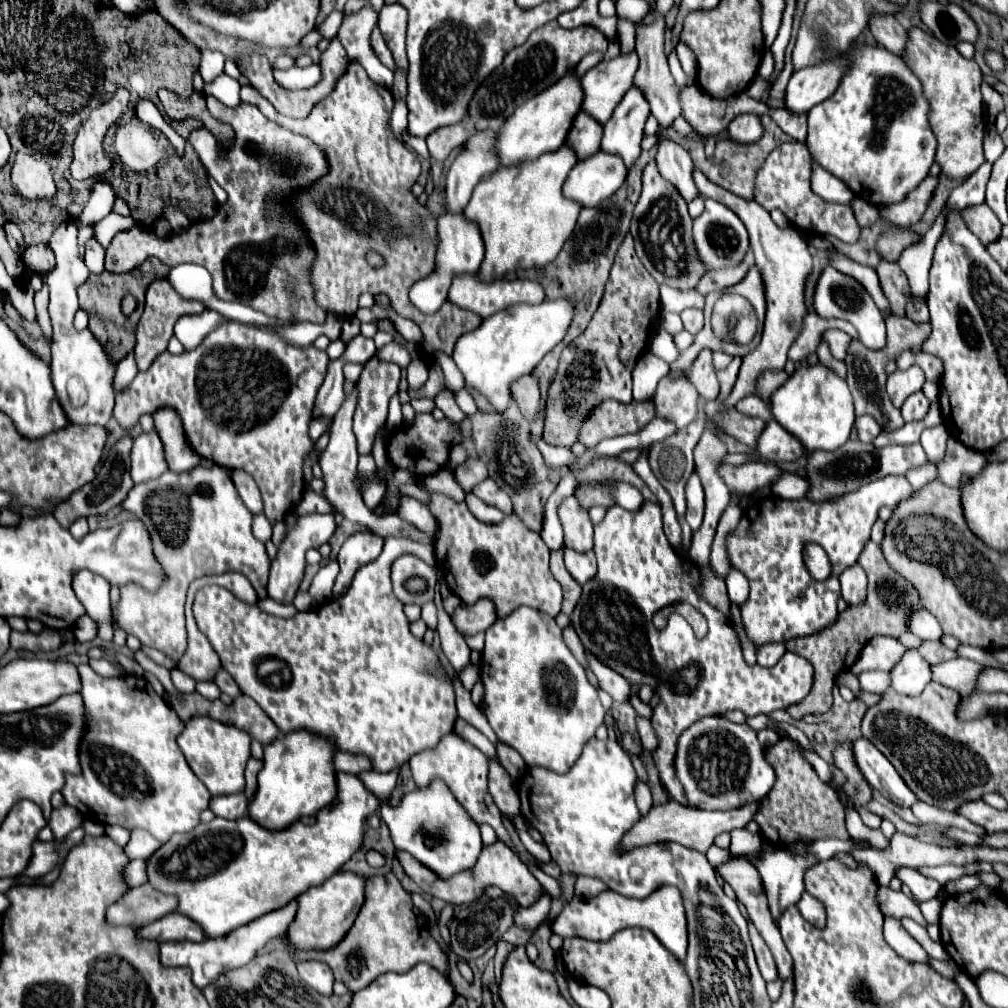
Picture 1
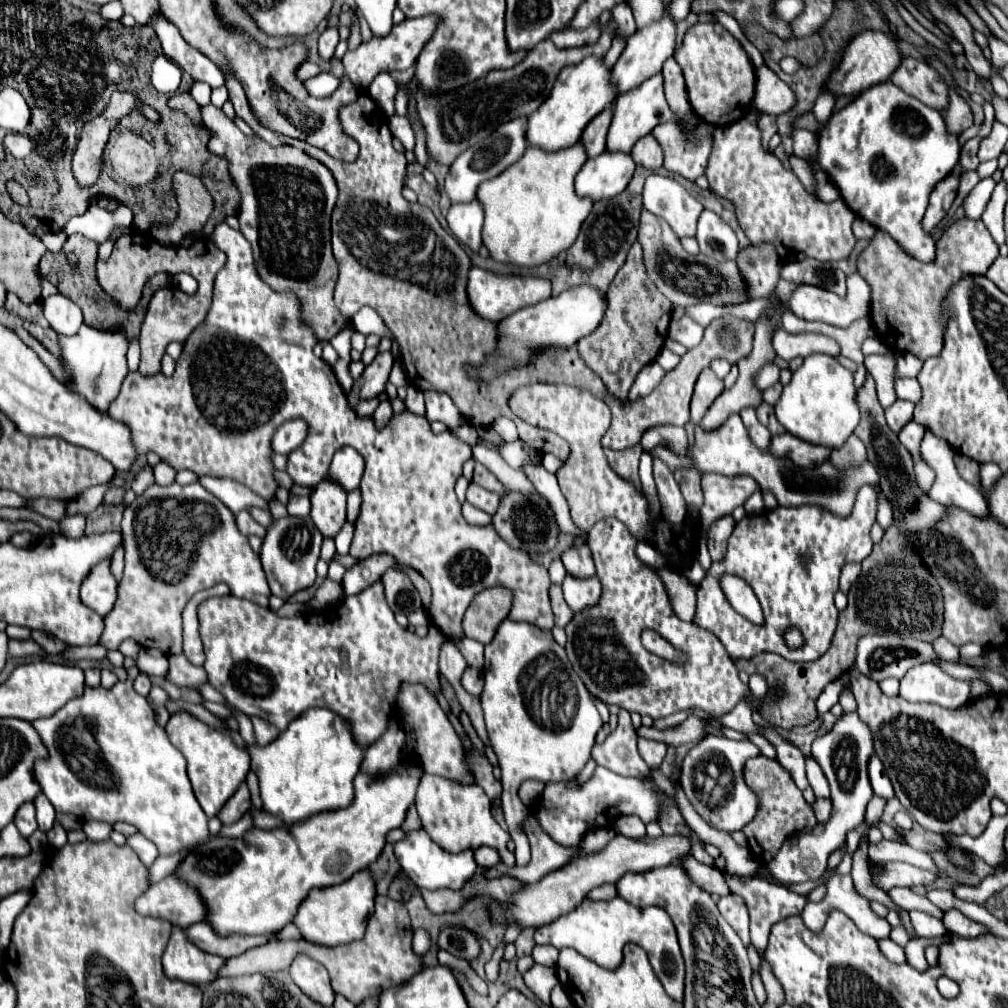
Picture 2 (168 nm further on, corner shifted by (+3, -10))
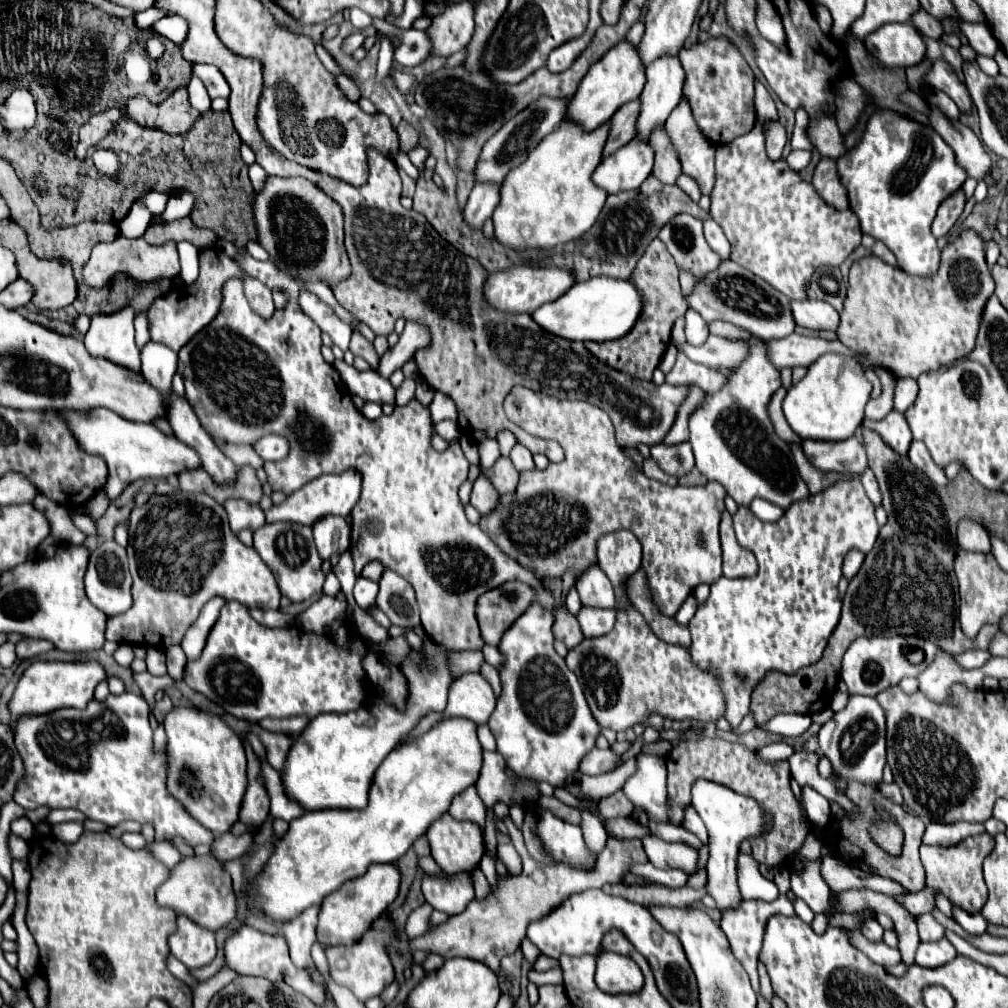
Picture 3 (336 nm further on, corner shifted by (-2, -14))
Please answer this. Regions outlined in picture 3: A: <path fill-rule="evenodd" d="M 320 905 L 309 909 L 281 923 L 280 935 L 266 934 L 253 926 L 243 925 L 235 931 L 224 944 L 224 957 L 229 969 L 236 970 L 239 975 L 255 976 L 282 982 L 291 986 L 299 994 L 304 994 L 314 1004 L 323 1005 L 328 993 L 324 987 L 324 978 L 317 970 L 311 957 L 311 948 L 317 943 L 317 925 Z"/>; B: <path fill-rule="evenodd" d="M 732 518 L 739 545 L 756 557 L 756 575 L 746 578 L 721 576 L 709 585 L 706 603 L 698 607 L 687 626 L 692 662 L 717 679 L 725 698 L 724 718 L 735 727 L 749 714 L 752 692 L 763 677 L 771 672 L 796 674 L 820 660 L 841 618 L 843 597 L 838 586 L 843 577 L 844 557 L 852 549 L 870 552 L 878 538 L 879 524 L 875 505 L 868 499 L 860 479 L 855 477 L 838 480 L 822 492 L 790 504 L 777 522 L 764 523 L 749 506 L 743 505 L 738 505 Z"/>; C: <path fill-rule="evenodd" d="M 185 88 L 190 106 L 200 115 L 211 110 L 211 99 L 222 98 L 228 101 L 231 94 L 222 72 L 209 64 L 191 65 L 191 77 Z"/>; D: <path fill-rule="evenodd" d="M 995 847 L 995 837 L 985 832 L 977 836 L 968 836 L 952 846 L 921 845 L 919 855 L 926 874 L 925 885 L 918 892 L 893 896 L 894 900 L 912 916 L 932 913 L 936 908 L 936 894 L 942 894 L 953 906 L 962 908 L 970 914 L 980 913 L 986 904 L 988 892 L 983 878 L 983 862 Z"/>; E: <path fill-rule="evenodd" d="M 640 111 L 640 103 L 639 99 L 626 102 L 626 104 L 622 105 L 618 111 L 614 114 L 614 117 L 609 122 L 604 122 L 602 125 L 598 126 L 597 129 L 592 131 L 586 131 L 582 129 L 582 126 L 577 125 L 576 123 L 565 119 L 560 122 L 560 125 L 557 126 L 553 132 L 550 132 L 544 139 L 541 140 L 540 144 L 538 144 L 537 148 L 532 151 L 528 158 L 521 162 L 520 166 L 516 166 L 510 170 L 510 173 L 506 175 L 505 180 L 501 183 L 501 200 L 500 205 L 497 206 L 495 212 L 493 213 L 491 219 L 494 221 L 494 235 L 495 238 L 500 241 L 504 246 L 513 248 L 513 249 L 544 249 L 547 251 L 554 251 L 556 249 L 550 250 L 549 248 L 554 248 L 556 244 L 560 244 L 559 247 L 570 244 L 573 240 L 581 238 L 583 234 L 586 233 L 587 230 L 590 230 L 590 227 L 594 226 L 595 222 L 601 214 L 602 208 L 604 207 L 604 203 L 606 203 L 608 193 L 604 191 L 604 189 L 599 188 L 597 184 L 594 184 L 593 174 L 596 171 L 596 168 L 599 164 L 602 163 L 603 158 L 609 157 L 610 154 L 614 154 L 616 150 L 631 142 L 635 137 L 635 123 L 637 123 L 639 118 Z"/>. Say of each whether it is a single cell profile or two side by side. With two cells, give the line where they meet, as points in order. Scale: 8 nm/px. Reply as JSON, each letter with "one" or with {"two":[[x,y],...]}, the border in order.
{"A":{"two":[[280,935],[286,940],[291,961],[299,968],[304,968],[323,986]]},"B":"one","C":{"two":[[191,75],[194,74],[202,82],[207,94],[211,98]]},"D":"one","E":{"two":[[611,121],[605,143],[602,147],[603,157]]}}

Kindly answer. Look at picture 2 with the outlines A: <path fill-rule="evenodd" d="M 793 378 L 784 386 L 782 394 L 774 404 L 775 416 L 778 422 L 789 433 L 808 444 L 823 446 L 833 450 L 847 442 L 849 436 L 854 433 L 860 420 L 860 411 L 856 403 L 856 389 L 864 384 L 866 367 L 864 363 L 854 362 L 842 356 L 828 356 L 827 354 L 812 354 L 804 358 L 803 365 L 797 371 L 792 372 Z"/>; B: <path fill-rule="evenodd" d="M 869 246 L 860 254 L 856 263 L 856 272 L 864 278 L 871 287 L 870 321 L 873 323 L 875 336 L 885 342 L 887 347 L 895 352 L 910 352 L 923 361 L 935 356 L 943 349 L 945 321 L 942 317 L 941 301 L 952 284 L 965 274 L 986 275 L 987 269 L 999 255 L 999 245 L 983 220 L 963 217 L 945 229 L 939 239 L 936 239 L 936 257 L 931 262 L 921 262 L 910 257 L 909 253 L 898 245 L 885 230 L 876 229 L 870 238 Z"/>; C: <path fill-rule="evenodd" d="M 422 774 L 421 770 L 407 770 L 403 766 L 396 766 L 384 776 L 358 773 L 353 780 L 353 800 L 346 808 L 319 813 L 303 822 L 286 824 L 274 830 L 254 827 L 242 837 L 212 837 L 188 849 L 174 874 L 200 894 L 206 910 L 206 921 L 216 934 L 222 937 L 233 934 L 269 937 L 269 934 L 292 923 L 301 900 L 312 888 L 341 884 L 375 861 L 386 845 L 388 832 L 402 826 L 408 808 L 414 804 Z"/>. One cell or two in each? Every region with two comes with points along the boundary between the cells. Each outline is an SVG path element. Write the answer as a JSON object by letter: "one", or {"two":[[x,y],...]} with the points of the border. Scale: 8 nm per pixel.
{"A":{"two":[[836,357],[852,375],[853,385],[856,388]]},"B":"one","C":"one"}

